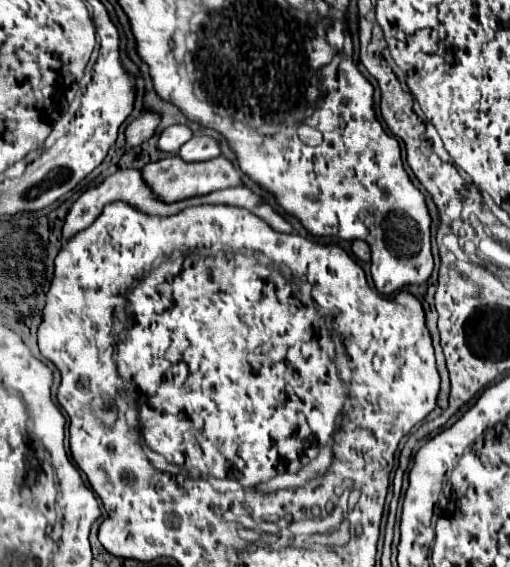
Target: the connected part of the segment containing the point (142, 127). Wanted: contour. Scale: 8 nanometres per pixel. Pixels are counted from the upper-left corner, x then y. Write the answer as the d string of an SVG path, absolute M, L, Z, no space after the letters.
M144 111L138 119L134 119L128 127L126 127L126 143L136 147L142 145L146 139L150 139L156 133L156 127L160 125L162 117L156 111Z

